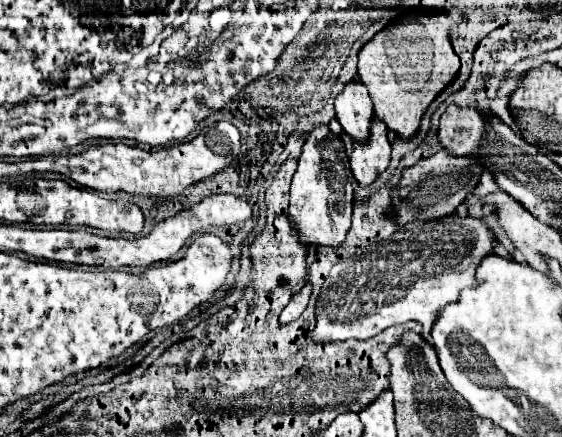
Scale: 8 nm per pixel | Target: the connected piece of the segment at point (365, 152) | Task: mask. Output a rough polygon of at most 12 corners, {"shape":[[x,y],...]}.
{"shape":[[374,120],[370,144],[354,144],[350,166],[370,186],[390,166],[386,126]]}

